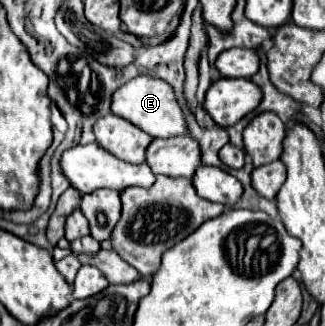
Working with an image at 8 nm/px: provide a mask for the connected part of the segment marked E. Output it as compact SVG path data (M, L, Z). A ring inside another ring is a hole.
M135 77L129 83L125 83L123 87L119 87L113 95L113 105L111 105L113 113L119 117L125 117L127 121L135 123L137 127L141 127L143 131L147 131L151 137L175 137L175 135L183 135L187 133L187 121L185 121L185 113L175 97L173 87L169 87L169 83L165 83L163 79L157 77Z

